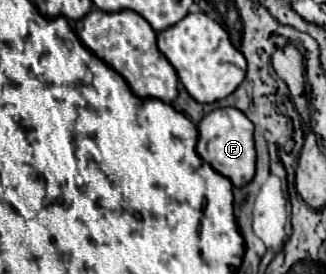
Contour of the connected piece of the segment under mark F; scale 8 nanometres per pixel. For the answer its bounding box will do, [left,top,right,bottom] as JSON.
[198,107,256,187]

